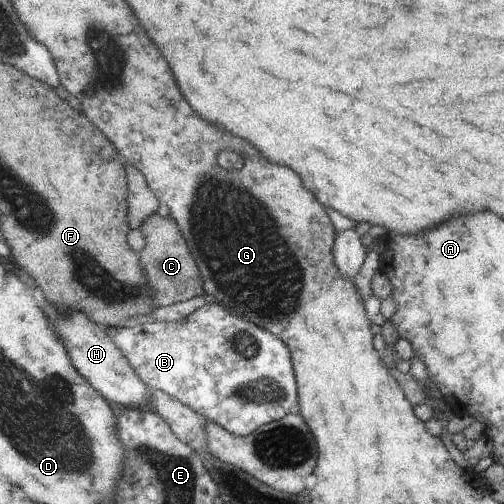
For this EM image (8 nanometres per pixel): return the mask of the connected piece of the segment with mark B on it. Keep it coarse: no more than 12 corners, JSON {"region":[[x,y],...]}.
{"region":[[219,302],[110,328],[234,436],[300,415],[288,346]]}

